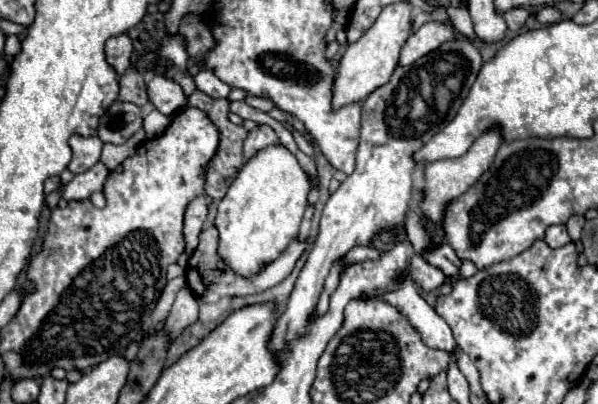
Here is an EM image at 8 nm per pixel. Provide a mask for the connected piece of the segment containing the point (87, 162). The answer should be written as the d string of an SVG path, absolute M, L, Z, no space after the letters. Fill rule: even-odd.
M72 136L70 138L70 148L72 148L72 160L68 164L68 170L72 174L80 174L88 168L92 168L100 160L100 150L102 150L102 140L98 136Z

